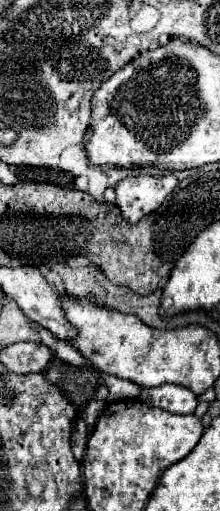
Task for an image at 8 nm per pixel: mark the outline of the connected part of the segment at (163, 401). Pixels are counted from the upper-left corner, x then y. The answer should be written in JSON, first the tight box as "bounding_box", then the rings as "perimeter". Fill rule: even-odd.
{"bounding_box":[140,385,198,415],"perimeter":[[[162,385],[162,387],[144,389],[140,399],[152,407],[160,407],[164,411],[178,413],[178,415],[194,413],[198,405],[198,397],[182,385]]]}

